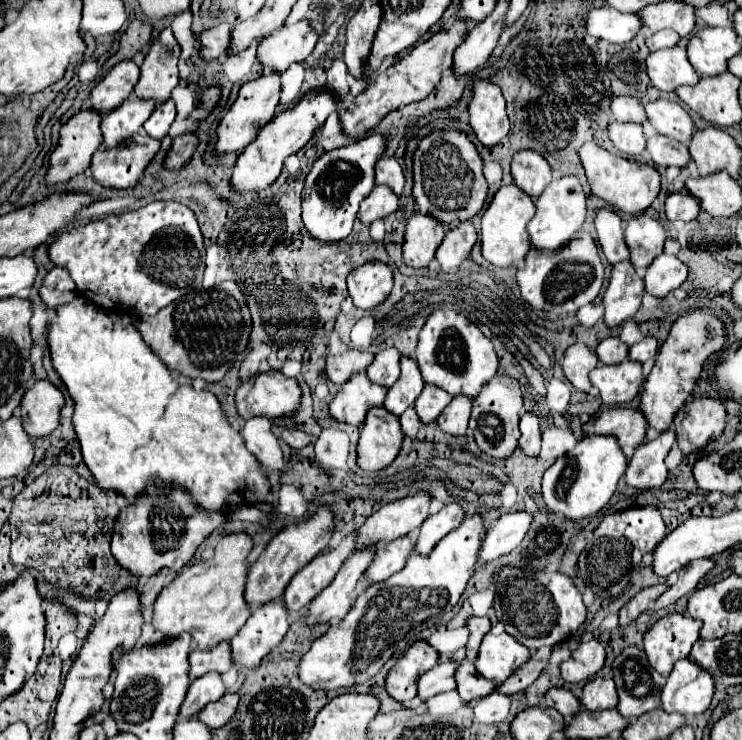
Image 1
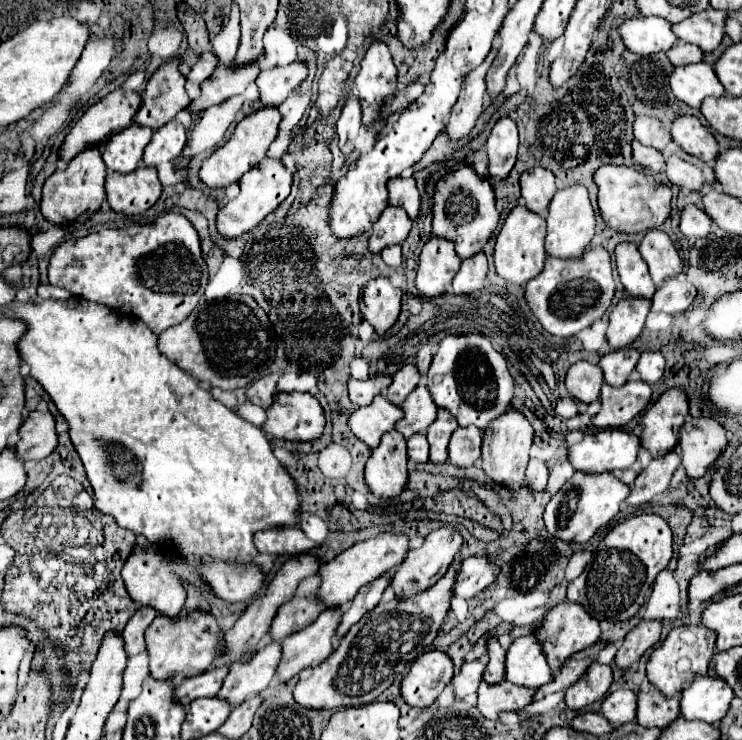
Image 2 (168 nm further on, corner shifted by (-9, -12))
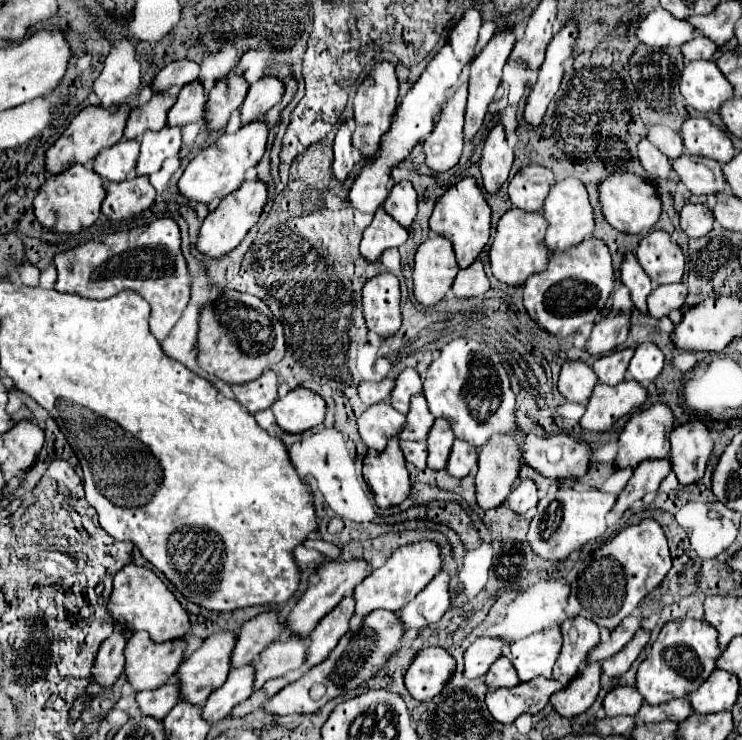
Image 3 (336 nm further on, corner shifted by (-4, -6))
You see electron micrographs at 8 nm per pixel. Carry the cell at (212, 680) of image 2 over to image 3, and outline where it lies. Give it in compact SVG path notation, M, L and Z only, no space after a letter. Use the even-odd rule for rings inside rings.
M163 684L155 690L145 690L137 694L137 706L139 712L151 718L165 718L167 712L175 706L175 702L179 700L179 690L175 690L175 684Z

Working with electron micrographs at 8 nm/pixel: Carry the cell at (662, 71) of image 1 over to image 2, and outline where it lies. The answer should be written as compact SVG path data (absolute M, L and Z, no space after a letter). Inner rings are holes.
M706 62L676 66L670 74L670 88L678 100L692 108L698 108L706 96L718 98L724 94L712 64Z

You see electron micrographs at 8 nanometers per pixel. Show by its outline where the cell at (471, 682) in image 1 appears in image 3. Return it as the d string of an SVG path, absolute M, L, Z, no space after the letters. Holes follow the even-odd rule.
M535 678L531 682L521 682L515 688L499 688L491 690L487 694L487 708L491 710L493 718L503 724L515 722L521 714L537 714L541 712L551 694L561 690L561 682L547 680L547 678Z

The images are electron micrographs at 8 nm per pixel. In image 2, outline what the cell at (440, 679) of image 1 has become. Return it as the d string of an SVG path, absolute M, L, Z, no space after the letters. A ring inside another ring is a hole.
M472 660L472 662L464 662L460 672L450 680L450 686L454 690L456 698L466 698L470 694L476 692L480 680L482 680L482 672L484 672L486 664L480 660Z

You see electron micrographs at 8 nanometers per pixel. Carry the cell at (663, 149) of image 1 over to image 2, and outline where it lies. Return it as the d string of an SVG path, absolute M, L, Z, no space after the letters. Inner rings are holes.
M676 154L666 160L666 176L672 184L688 190L700 190L704 182L714 180L714 174L710 172L710 168L708 168L708 176L704 176L704 170L698 164L686 162Z

